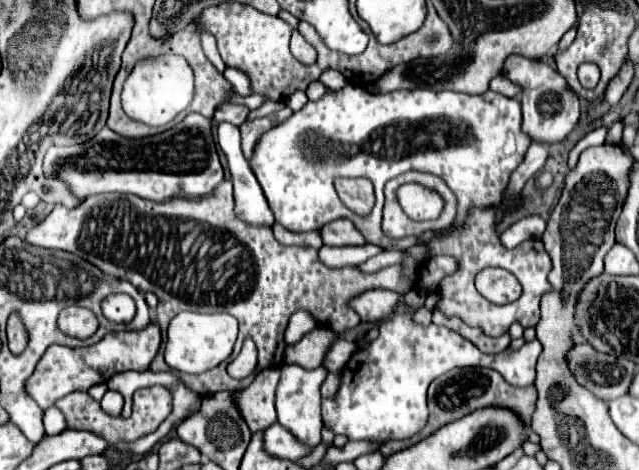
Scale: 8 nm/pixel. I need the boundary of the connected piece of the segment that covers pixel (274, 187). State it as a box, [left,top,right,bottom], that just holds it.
[251,84,531,250]

